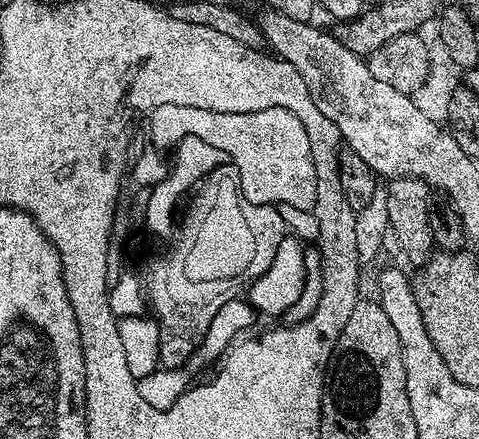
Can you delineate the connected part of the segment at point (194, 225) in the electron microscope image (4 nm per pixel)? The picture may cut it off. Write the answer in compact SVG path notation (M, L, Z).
M208 108L208 142L212 145L212 153L215 157L220 158L220 155L224 158L228 158L228 162L232 166L220 166L220 164L213 165L210 176L203 181L190 182L184 190L182 195L184 197L192 198L192 203L188 206L188 211L184 214L184 222L179 223L178 233L175 235L172 245L172 256L163 258L154 264L154 268L150 268L150 272L144 271L144 266L140 266L140 270L132 270L132 266L128 266L128 274L140 274L140 278L146 278L146 284L150 284L150 295L152 303L155 303L156 310L158 311L158 317L162 320L163 327L162 333L160 333L160 358L159 365L161 367L172 365L183 367L189 356L198 349L199 344L204 336L206 336L206 330L210 328L210 322L214 311L214 301L212 302L212 282L228 282L231 278L245 278L245 280L251 280L262 276L262 272L266 272L266 268L270 268L270 260L274 260L274 252L278 252L278 244L282 244L282 240L286 237L286 227L282 220L282 216L276 211L275 205L269 204L269 206L263 206L260 202L251 202L246 195L240 191L240 170L236 166L248 166L244 170L244 174L248 178L257 178L258 181L264 182L271 176L272 170L276 170L272 174L272 178L278 185L284 186L288 182L288 169L291 166L297 166L298 169L307 171L310 168L310 156L308 156L308 142L306 142L306 136L304 136L304 130L302 126L286 112L256 112L254 110L214 110L214 108Z

